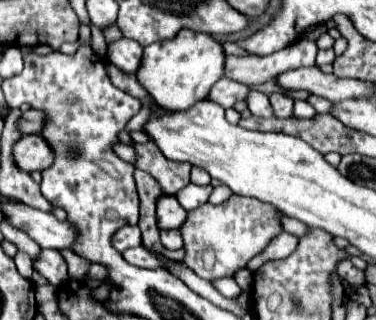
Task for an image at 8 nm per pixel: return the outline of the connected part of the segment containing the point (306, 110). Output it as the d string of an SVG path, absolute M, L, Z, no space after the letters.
M296 99L294 101L294 115L296 117L304 117L304 119L310 119L316 115L314 107L308 103L308 101L302 101L302 99Z

